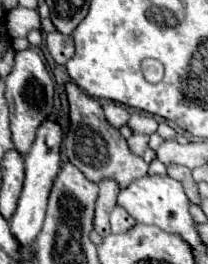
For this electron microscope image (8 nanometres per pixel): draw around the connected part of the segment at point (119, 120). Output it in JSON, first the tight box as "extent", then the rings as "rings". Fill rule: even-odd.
{"extent":[103,102,129,128],"rings":[[[109,102],[109,104],[103,106],[103,110],[105,110],[105,116],[107,116],[109,124],[115,126],[115,128],[125,126],[127,120],[129,120],[129,112],[127,112],[125,106],[121,106],[121,104],[113,104],[113,102]]]}

